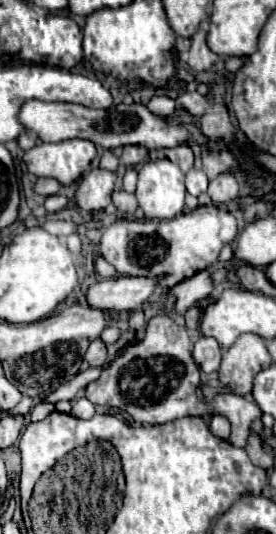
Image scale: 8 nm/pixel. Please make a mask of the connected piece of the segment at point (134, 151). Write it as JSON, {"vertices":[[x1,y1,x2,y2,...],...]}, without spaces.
{"vertices":[[125,146,123,156,121,156,121,164,123,166,137,166,145,160,145,154,149,156,149,150,145,150,145,146]]}

